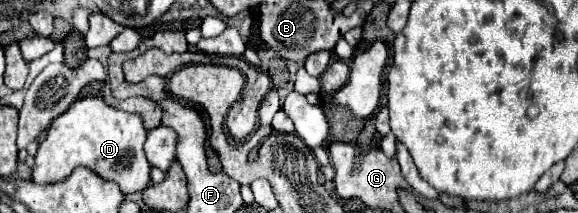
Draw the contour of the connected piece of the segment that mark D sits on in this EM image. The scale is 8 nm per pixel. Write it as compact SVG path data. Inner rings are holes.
M102 97L78 99L64 115L52 121L46 137L40 141L30 181L40 185L60 183L66 181L70 173L82 165L98 171L100 177L114 181L124 195L142 191L150 185L150 165L142 151L144 139L146 131L138 115L112 109Z

